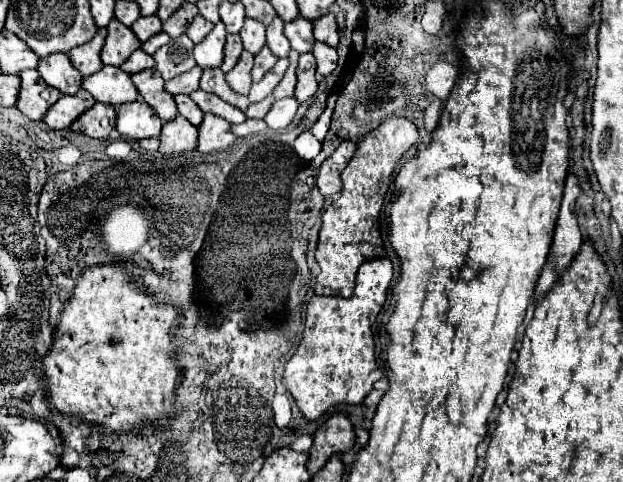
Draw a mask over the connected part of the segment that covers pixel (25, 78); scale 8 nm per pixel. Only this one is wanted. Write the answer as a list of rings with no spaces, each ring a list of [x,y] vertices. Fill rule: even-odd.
[[[27,69],[19,73],[21,91],[17,97],[17,109],[29,119],[41,119],[45,111],[61,97],[55,87],[49,87],[37,69]]]

